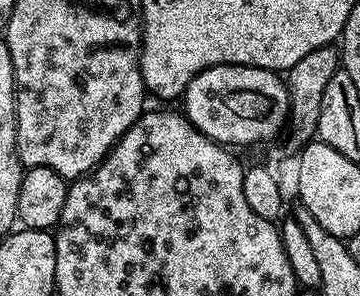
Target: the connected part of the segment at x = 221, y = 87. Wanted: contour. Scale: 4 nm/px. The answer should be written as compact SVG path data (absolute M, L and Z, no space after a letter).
M250 65L204 69L184 91L183 112L203 135L226 147L269 141L284 130L289 116L289 87L280 72Z

